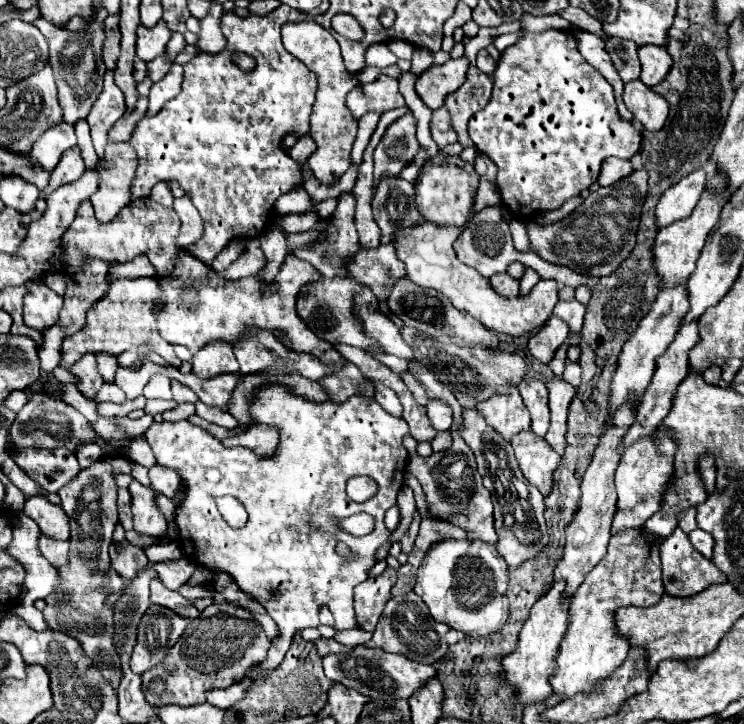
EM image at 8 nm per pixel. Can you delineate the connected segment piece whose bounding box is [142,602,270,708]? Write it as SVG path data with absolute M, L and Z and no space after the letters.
M214 602L196 620L190 620L184 636L170 648L166 658L144 672L142 692L150 706L194 706L206 702L206 692L212 688L228 688L240 682L248 668L260 664L268 652L268 636L252 614L236 604Z

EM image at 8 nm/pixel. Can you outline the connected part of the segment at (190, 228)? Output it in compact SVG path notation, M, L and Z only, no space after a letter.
M188 196L174 200L174 210L182 222L180 234L176 238L176 246L186 248L188 244L192 244L192 240L200 240L202 220L200 220L200 214L194 210L194 204L190 202Z

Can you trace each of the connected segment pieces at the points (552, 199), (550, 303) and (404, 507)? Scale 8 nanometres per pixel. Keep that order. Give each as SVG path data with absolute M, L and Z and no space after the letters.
M546 30L546 32L540 32L540 34L532 34L532 32L524 32L524 38L506 48L502 52L502 58L496 66L496 72L494 72L494 92L492 92L492 100L488 102L488 106L480 112L476 112L476 116L472 116L470 124L470 138L474 140L476 148L486 154L496 166L498 166L498 190L500 190L500 196L502 196L502 202L504 206L510 210L512 216L522 216L522 218L532 218L536 214L542 214L542 212L550 212L550 210L556 210L560 208L568 198L572 196L578 196L582 190L588 190L596 180L598 180L598 174L600 174L600 166L602 162L608 158L608 156L616 156L616 158L626 158L630 160L634 154L640 152L642 148L642 134L640 130L632 124L632 122L626 122L620 118L618 110L616 110L616 102L614 102L614 92L612 92L612 86L604 80L604 76L600 76L600 72L596 72L578 52L576 48L576 38L572 32L562 32L562 30Z
M424 222L420 228L416 228L416 232L400 232L400 236L396 236L394 246L396 252L400 254L400 260L404 260L408 268L408 278L422 288L432 288L448 296L458 310L468 312L470 316L474 316L494 332L520 338L520 336L530 336L538 328L542 328L552 316L550 310L554 310L558 302L558 284L554 280L540 280L530 294L510 300L496 294L488 278L484 278L474 268L462 264L456 258L452 244L460 236L460 232L462 230L456 226L442 226L432 222Z
M404 486L400 492L398 492L398 502L396 506L400 508L400 524L396 526L396 530L392 532L390 540L392 542L398 542L400 536L408 530L408 524L412 522L412 516L414 516L414 510L416 510L416 502L414 502L414 494L408 486Z

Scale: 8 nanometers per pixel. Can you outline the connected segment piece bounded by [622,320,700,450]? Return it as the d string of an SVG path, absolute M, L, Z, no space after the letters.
M692 320L692 322L688 322L688 324L684 324L684 326L680 328L680 332L676 334L674 342L672 342L672 344L668 346L668 350L656 360L656 372L654 372L654 376L652 376L650 386L646 388L646 392L644 392L644 396L642 396L640 406L638 406L636 422L632 424L632 428L628 430L628 434L624 436L624 446L622 446L622 450L628 448L628 444L636 442L640 436L646 436L648 432L654 432L654 430L662 424L662 420L668 416L668 412L670 412L670 408L672 408L672 400L674 400L674 396L676 396L676 388L678 388L678 384L684 380L684 376L688 374L688 370L690 370L688 352L690 352L698 342L700 342L698 320Z

